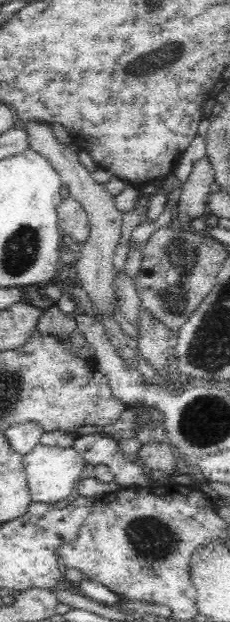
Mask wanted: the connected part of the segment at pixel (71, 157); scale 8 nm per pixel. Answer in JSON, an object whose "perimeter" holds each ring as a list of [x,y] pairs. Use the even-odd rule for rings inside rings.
{"perimeter":[[[27,120],[24,122],[24,130],[27,131],[29,147],[47,159],[51,166],[58,172],[63,185],[67,187],[70,196],[73,197],[85,209],[89,221],[89,236],[80,245],[79,258],[75,261],[77,275],[81,278],[82,287],[87,291],[93,310],[104,324],[110,343],[116,348],[116,352],[123,359],[124,366],[137,368],[136,350],[131,349],[125,343],[125,333],[121,325],[115,321],[113,278],[116,271],[113,269],[113,254],[119,242],[122,226],[122,216],[114,203],[114,196],[106,191],[101,183],[94,180],[94,176],[78,161],[78,152],[81,151],[74,144],[61,144],[52,133],[52,125],[44,120]]]}

